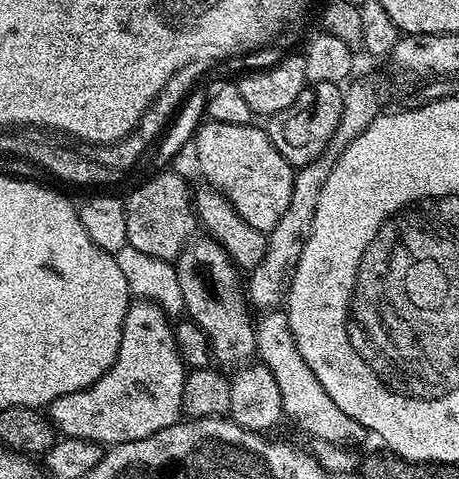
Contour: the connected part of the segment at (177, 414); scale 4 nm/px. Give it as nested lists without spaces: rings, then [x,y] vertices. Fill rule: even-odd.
[[[134,299],[125,315],[119,354],[113,365],[90,388],[80,388],[71,394],[63,394],[63,398],[55,398],[48,404],[47,415],[58,433],[62,437],[83,438],[94,440],[102,446],[112,446],[147,438],[182,419],[181,403],[187,369],[177,349],[173,330],[171,317],[159,305],[151,303],[150,300]]]

